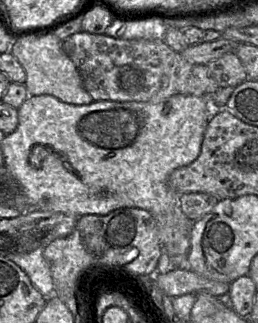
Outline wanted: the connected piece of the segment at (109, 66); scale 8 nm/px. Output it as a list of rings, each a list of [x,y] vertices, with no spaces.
[[[81,31],[63,40],[62,48],[76,66],[85,89],[94,101],[149,102],[179,94],[211,97],[220,88],[209,74],[207,65],[188,62],[161,40],[124,40]]]

